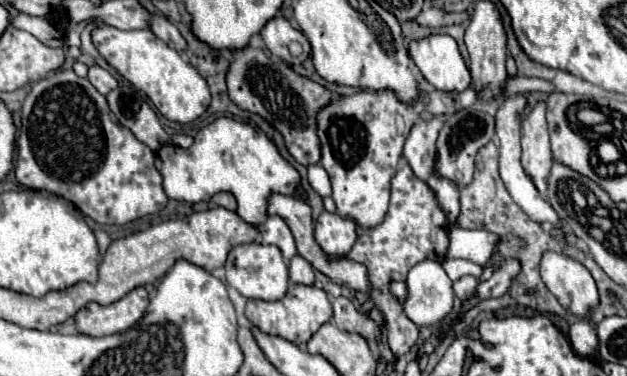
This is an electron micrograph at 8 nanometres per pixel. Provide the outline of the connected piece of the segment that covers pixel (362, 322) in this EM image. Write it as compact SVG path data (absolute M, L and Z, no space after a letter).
M336 297L332 301L332 323L342 329L342 331L356 331L360 333L366 341L376 343L378 341L378 325L362 315L348 297Z

